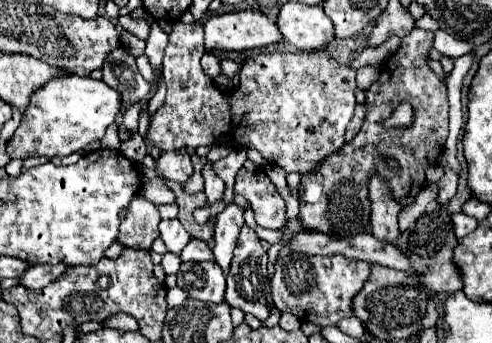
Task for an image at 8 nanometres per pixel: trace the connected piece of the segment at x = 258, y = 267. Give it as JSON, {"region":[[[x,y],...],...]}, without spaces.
{"region":[[[248,226],[242,228],[238,246],[234,250],[234,258],[230,264],[230,272],[226,274],[226,304],[232,308],[240,308],[244,314],[254,314],[258,320],[266,320],[270,316],[270,310],[274,306],[272,294],[270,294],[270,280],[268,280],[268,254],[262,248],[256,232]]]}

